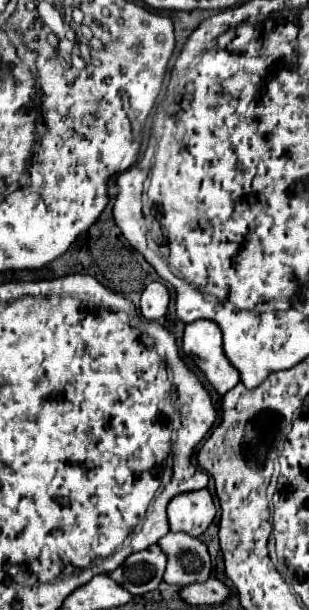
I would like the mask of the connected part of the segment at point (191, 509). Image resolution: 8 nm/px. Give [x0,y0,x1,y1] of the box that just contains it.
[167,489,215,537]

